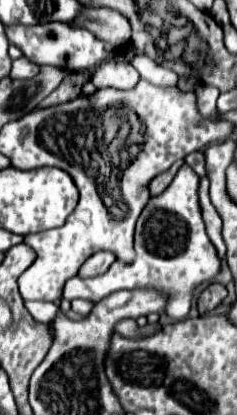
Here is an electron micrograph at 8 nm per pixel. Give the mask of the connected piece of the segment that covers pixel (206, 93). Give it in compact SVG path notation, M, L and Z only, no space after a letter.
M198 85L198 89L194 89L194 95L198 97L198 113L202 111L204 117L212 117L218 113L218 109L216 109L216 99L220 95L218 89Z

